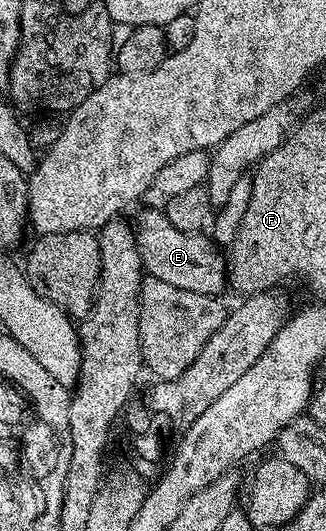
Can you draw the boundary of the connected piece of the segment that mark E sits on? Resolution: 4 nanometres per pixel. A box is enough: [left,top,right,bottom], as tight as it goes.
[133,210,227,297]

